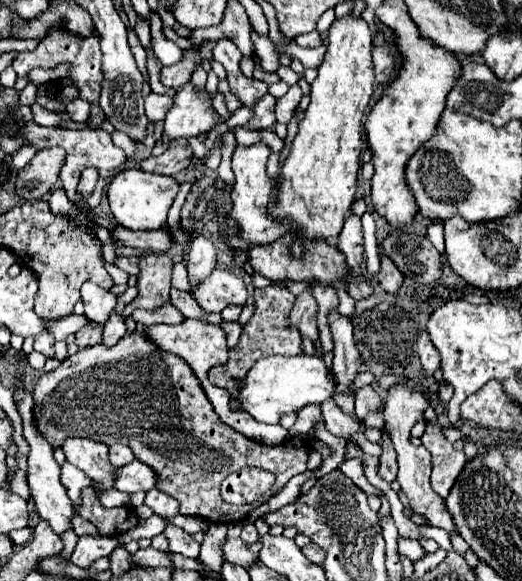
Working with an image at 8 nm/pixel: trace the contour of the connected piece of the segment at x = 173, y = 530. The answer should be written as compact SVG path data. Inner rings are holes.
M165 519L167 527L163 531L163 535L167 537L169 541L169 551L173 553L181 553L183 557L191 557L191 559L197 559L199 557L199 543L189 535L185 533L181 527L175 527L169 523L169 519Z

